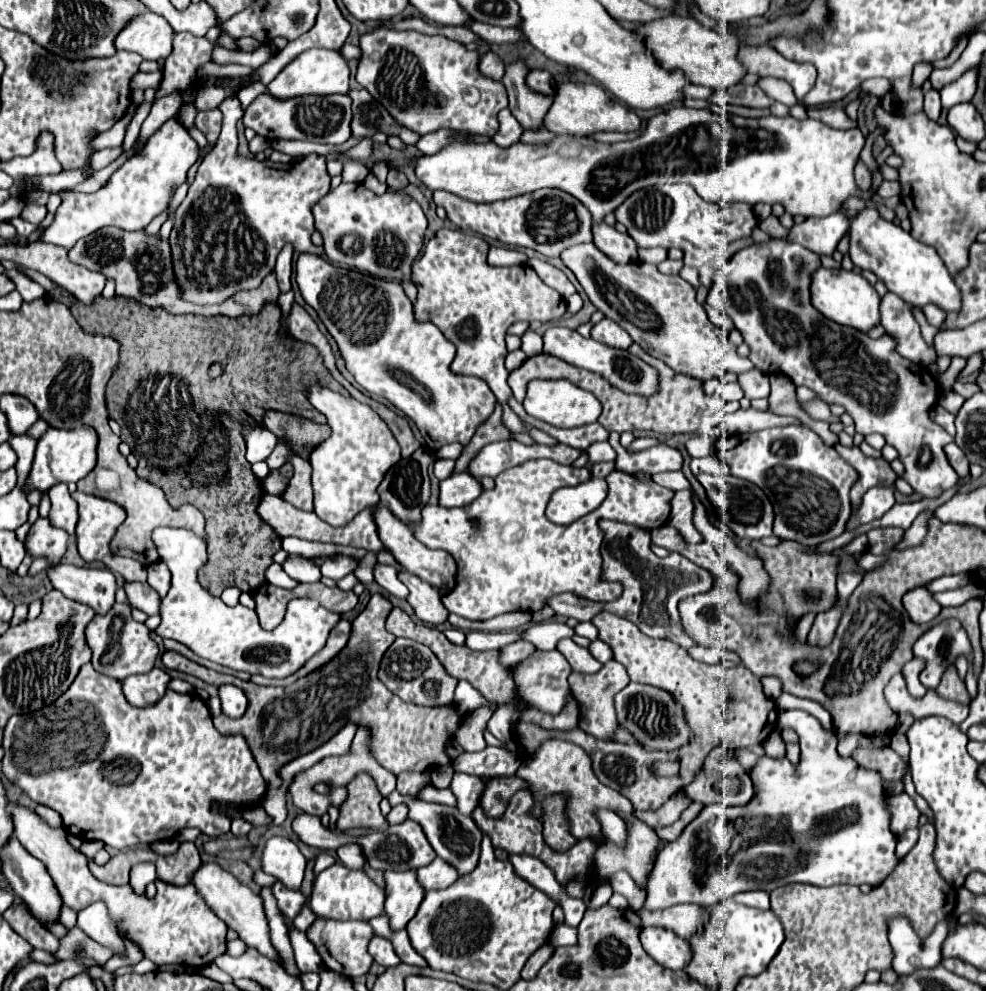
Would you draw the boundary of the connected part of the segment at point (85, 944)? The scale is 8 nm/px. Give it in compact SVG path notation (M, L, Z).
M74 928L68 932L66 938L60 940L60 948L56 952L56 958L62 958L62 960L92 958L98 964L104 964L108 958L112 958L112 954L104 946L98 946L94 940L86 938L86 934L82 934L82 930Z

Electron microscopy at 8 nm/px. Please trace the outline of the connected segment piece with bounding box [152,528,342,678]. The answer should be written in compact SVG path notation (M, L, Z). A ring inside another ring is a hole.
M158 528L158 530L154 530L152 540L158 548L160 560L172 572L172 588L170 588L170 594L166 594L166 598L162 598L162 616L160 616L162 622L156 628L156 634L162 638L174 638L174 640L186 644L190 650L194 650L202 658L208 658L208 660L218 662L222 666L228 666L232 670L262 674L266 678L286 678L286 676L298 672L314 654L318 654L326 646L330 630L342 618L340 614L322 608L318 602L314 602L310 598L294 598L294 600L290 600L290 604L286 608L286 618L282 620L282 624L268 632L260 626L254 610L250 610L242 604L230 608L222 600L210 596L200 586L200 582L196 580L196 574L208 562L208 554L206 554L206 544L200 538L196 538L194 532L190 532L186 528Z

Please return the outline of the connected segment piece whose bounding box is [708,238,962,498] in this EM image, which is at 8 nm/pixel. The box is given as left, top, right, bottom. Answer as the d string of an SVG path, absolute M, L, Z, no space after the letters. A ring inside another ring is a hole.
M770 238L768 242L752 244L736 252L728 266L714 274L714 284L708 292L708 304L716 310L726 310L734 326L744 336L744 342L750 346L750 360L758 370L782 370L782 374L786 374L796 386L808 386L826 404L842 404L854 418L856 432L864 436L872 432L882 434L886 444L894 446L900 454L900 460L906 468L902 478L920 496L938 498L942 492L956 488L962 478L956 474L944 454L944 444L952 442L954 438L942 430L942 426L930 422L930 410L938 402L938 382L932 378L932 374L926 372L926 368L914 366L914 362L906 362L906 358L894 350L894 340L890 336L872 340L860 330L840 326L824 318L810 302L812 274L820 266L820 256L812 250L806 250L802 244L794 244L782 238Z

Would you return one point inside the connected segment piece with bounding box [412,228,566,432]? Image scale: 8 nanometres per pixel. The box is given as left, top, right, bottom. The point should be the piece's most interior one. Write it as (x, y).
(473, 303)

